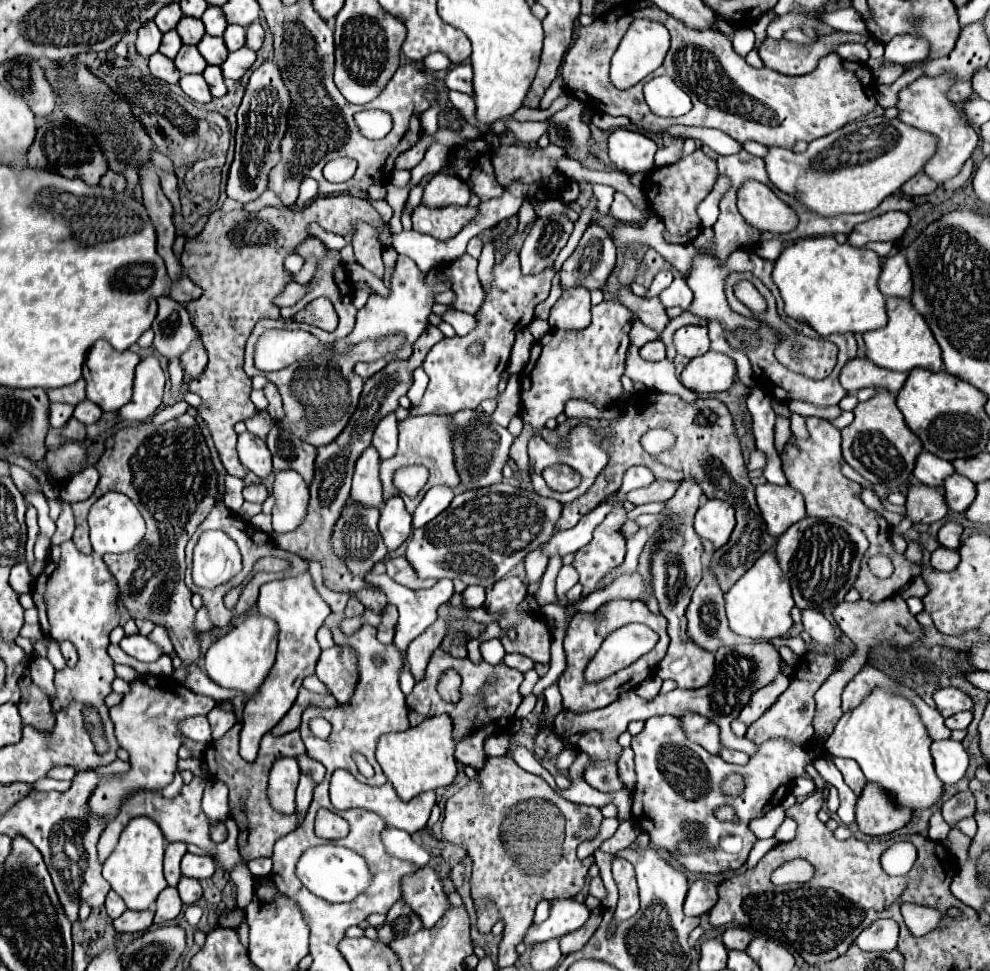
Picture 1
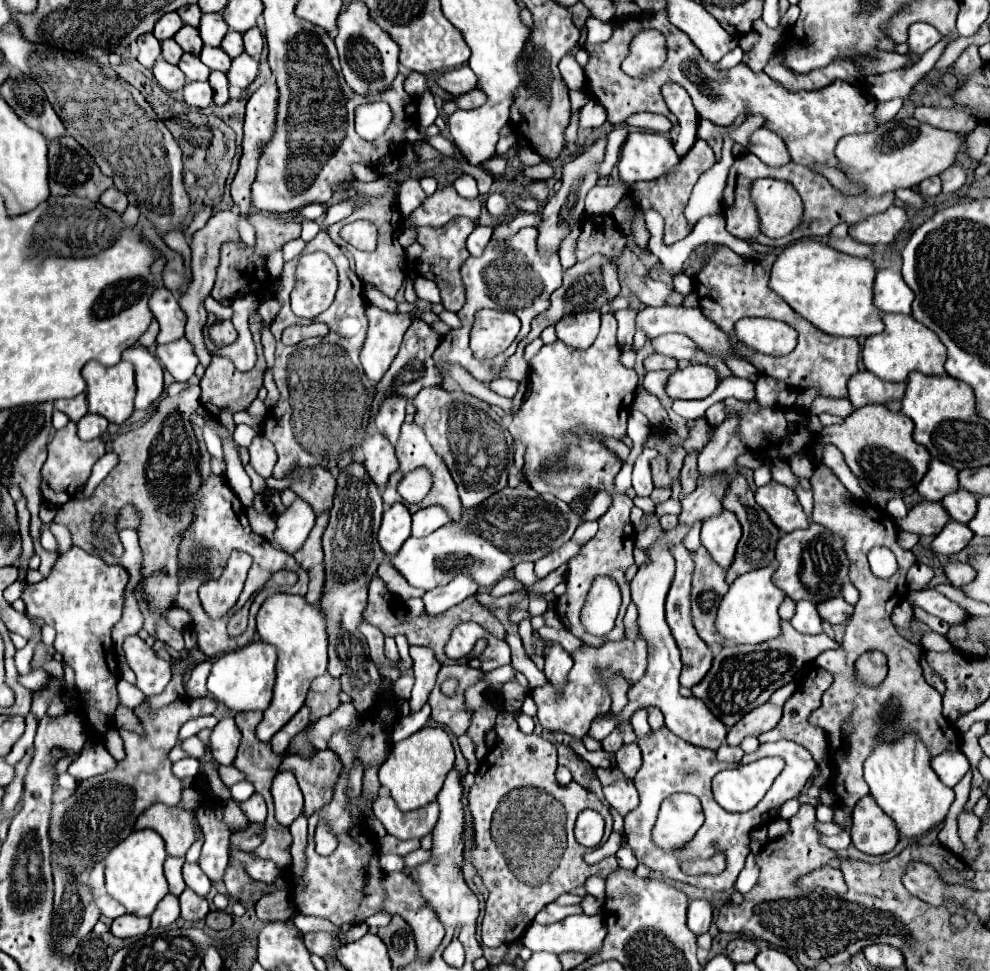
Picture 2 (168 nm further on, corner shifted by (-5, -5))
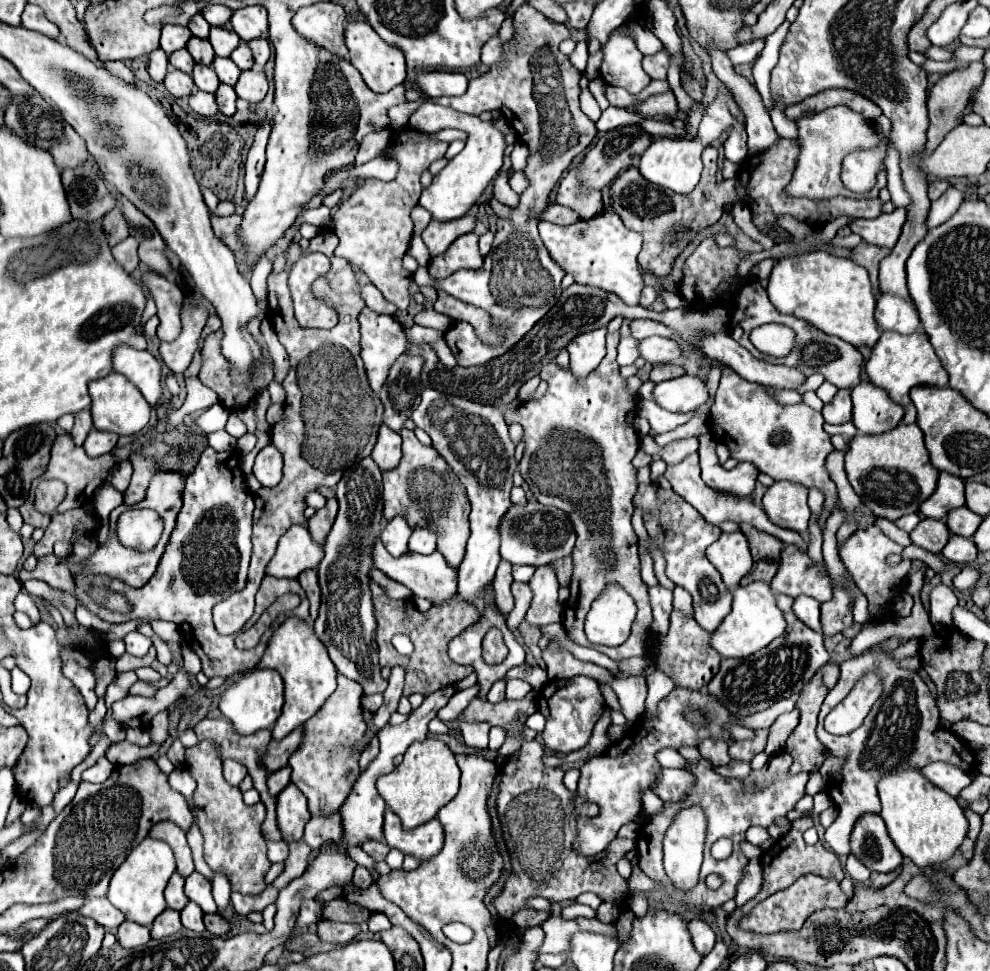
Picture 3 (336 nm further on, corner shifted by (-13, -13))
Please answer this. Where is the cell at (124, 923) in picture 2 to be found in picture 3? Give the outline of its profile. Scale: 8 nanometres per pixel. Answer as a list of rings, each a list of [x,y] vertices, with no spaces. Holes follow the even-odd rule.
[[[124,920],[118,926],[116,938],[122,948],[136,948],[136,946],[142,946],[150,940],[150,928],[140,926],[136,922],[130,922],[130,920]]]

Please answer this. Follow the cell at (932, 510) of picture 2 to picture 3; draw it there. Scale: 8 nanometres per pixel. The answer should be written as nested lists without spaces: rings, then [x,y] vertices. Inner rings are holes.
[[[932,518],[920,520],[920,524],[910,532],[912,544],[916,544],[932,554],[940,554],[942,548],[946,546],[948,538],[950,538],[950,532],[948,532],[948,526],[944,524],[944,520],[932,520]]]

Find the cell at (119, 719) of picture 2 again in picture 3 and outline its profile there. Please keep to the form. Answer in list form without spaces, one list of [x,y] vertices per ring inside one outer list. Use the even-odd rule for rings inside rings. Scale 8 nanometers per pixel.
[[[128,728],[126,732],[128,732],[128,736],[126,736],[128,742],[132,742],[132,744],[136,744],[136,746],[148,746],[148,744],[150,744],[150,736],[148,736],[146,730],[140,732],[138,728],[132,728],[132,730]]]

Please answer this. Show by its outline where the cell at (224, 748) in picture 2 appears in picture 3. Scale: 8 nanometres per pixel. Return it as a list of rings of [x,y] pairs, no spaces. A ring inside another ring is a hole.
[[[224,760],[224,778],[226,778],[228,784],[238,786],[238,784],[244,780],[246,774],[248,774],[248,772],[246,772],[244,764],[240,764],[240,762],[236,762],[236,760]]]

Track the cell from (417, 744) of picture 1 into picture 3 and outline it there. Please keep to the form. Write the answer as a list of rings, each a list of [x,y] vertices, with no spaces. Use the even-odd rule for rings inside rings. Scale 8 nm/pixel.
[[[428,738],[424,742],[410,744],[402,764],[398,764],[392,772],[380,776],[376,788],[380,796],[386,800],[386,804],[392,808],[392,812],[402,820],[402,826],[406,830],[412,830],[436,818],[436,812],[456,796],[458,780],[460,768],[450,748],[440,740]]]

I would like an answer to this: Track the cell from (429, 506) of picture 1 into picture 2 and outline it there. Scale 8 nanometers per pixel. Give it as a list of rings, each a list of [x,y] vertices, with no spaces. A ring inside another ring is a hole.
[[[428,506],[412,514],[412,536],[428,536],[436,528],[450,522],[446,508],[442,506]]]

